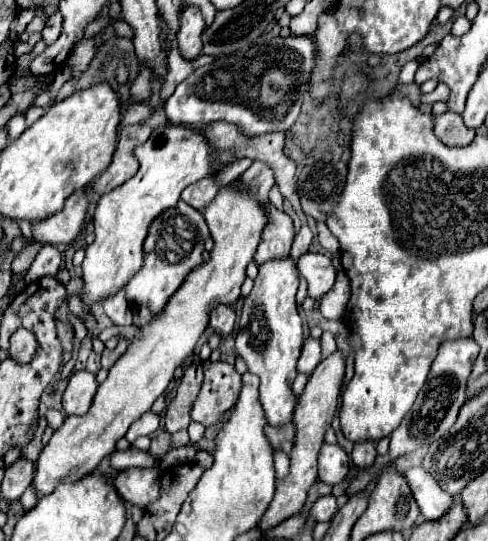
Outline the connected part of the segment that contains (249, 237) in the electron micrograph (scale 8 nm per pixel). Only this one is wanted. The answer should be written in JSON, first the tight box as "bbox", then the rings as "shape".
{"bbox":[31,161,275,496],"shape":[[[254,161],[237,180],[233,180],[229,186],[223,186],[217,192],[217,196],[205,206],[203,216],[207,220],[207,226],[209,226],[213,242],[215,242],[211,260],[207,264],[201,264],[197,270],[193,270],[193,274],[189,274],[189,278],[181,286],[181,290],[177,290],[177,294],[173,294],[173,298],[169,300],[169,306],[165,308],[165,314],[161,314],[161,318],[151,318],[151,322],[147,326],[139,326],[139,338],[135,342],[131,342],[129,348],[125,350],[125,354],[113,364],[107,380],[97,388],[97,394],[93,398],[89,412],[83,416],[67,416],[63,426],[53,432],[51,440],[43,446],[43,450],[39,454],[37,470],[35,470],[35,476],[31,482],[31,486],[35,488],[35,492],[39,496],[51,494],[51,490],[67,478],[75,480],[75,478],[81,478],[81,476],[93,472],[99,466],[99,462],[115,450],[115,442],[125,436],[127,428],[141,414],[151,410],[153,402],[165,392],[165,388],[169,386],[169,382],[173,378],[175,368],[183,364],[183,360],[193,352],[199,336],[205,332],[207,322],[209,322],[209,312],[219,304],[237,302],[241,284],[245,280],[245,268],[253,260],[253,256],[257,252],[257,244],[263,236],[263,230],[269,224],[267,194],[273,186],[275,186],[273,170],[265,162]]]}

